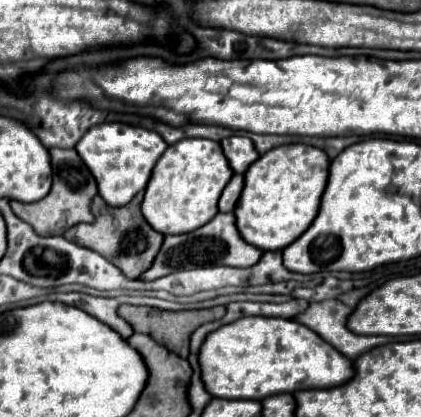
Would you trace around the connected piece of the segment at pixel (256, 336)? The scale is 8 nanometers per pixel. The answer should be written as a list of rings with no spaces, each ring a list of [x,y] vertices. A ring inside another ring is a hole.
[[[242,317],[212,331],[200,347],[200,367],[206,391],[222,399],[262,401],[276,393],[332,389],[354,377],[350,359],[302,323],[280,317]]]

